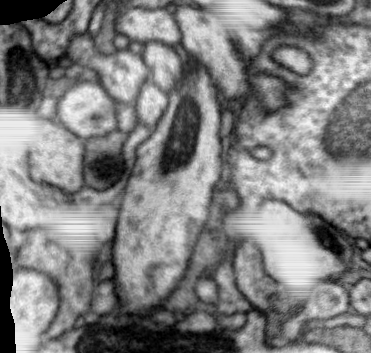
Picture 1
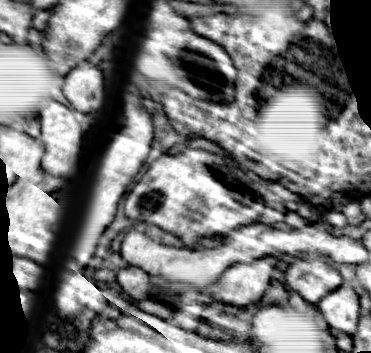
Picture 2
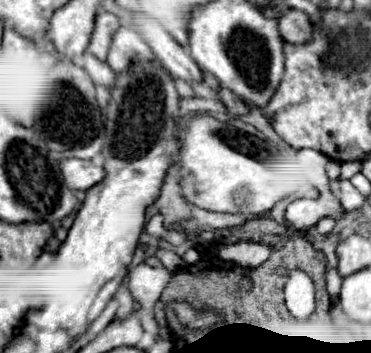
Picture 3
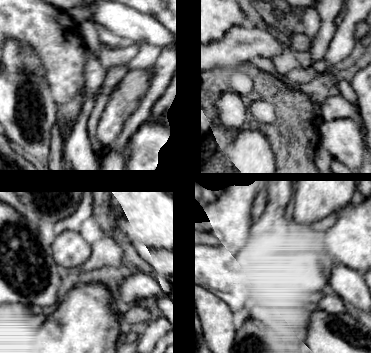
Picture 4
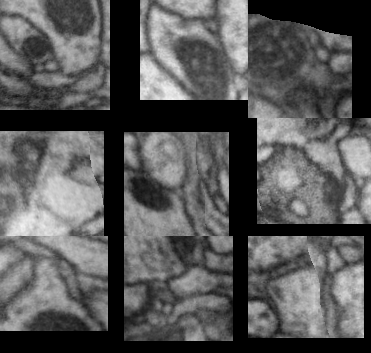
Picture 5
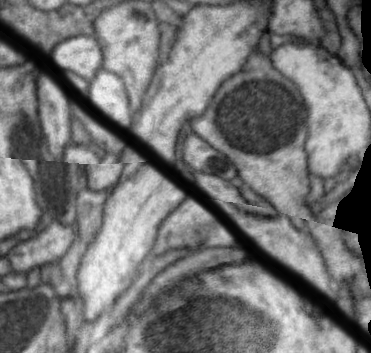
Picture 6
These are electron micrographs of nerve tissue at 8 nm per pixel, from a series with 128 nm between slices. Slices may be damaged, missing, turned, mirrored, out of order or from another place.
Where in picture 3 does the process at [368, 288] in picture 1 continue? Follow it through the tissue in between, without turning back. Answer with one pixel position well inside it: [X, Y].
[354, 255]

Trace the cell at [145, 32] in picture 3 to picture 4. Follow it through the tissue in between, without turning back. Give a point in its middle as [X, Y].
[350, 284]

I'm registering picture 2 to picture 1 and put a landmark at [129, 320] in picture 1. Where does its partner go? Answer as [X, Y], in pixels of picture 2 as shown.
[78, 299]

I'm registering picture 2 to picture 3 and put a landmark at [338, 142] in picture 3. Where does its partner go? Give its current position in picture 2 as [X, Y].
[299, 167]

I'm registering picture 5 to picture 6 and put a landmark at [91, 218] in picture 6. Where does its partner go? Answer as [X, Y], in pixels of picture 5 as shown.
[219, 275]

